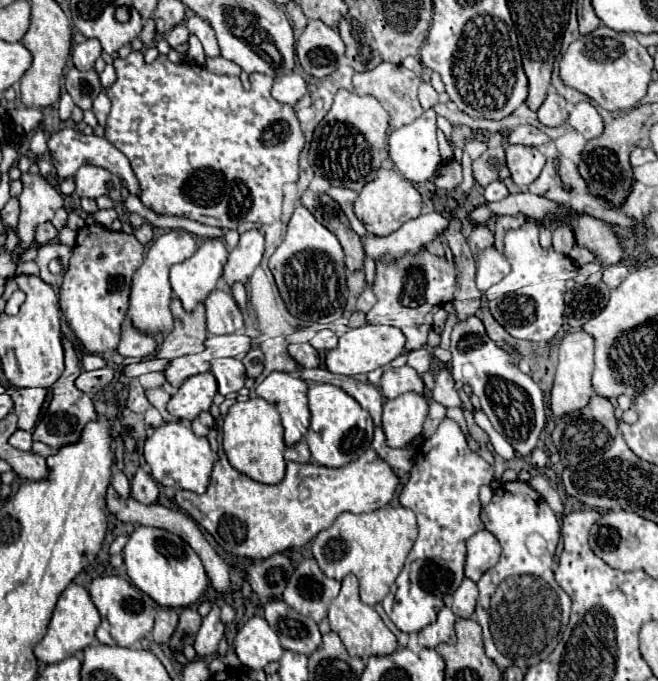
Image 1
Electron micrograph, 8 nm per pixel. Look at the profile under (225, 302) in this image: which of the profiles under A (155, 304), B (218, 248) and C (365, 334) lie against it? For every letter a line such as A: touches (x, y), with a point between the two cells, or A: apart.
A: apart
B: touches (208, 294)
C: apart

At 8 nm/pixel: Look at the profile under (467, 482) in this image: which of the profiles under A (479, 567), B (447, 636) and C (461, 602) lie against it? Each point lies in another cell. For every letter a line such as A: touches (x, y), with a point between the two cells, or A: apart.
A: touches (466, 550)
B: touches (436, 619)
C: touches (455, 589)

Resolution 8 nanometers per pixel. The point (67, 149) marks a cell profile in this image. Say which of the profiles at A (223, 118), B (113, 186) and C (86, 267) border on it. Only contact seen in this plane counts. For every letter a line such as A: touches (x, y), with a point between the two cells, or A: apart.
A: touches (129, 163)
B: touches (103, 168)
C: apart

